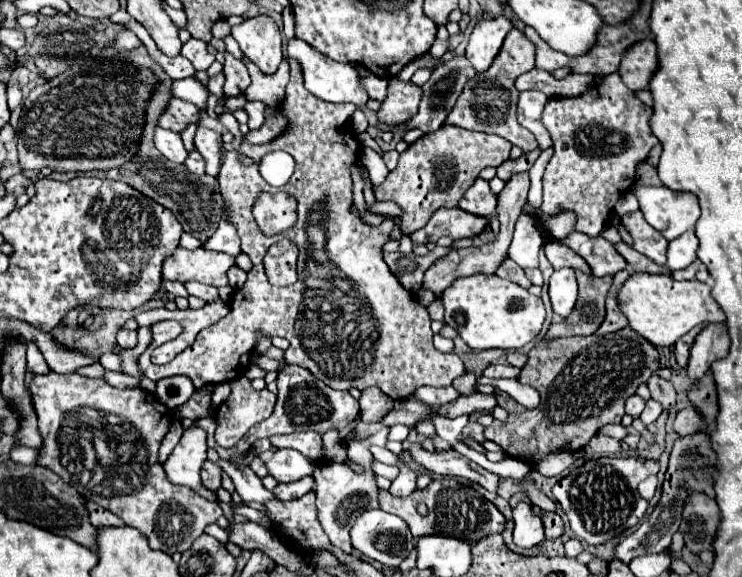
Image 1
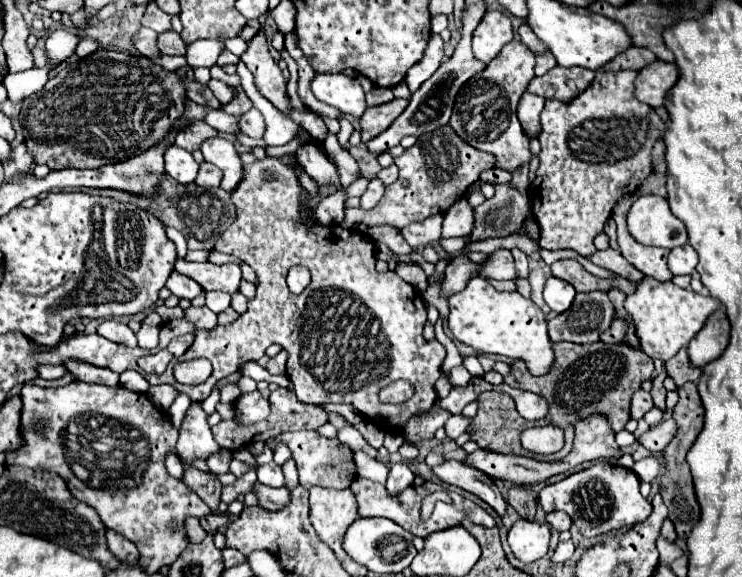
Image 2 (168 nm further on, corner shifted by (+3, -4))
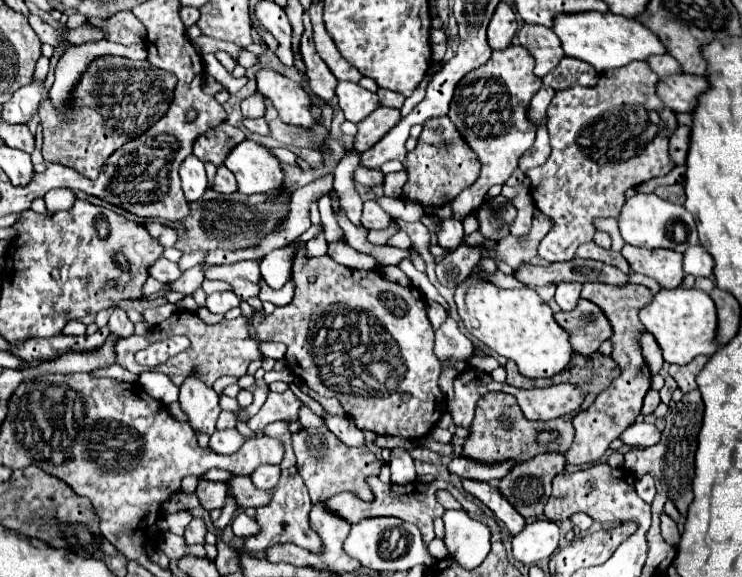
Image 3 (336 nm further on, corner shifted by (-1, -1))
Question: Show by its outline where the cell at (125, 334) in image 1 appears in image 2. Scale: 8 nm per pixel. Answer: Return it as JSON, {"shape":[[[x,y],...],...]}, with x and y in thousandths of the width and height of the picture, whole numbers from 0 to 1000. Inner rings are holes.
{"shape":[[[143,555],[132,565],[132,579],[151,589],[151,593],[156,593],[156,596],[164,596],[164,600],[175,600],[175,603],[183,600],[183,582],[167,558]]]}

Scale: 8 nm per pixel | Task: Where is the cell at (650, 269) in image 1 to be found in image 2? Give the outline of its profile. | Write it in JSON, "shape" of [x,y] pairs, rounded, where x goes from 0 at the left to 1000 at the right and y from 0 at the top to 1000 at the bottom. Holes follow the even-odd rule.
{"shape":[[[817,430],[817,433],[798,440],[795,454],[803,461],[811,461],[811,464],[819,464],[827,475],[833,475],[849,489],[860,489],[868,482],[868,475],[860,464],[854,464],[849,454],[844,454],[844,447],[833,433],[825,433],[825,430]]]}

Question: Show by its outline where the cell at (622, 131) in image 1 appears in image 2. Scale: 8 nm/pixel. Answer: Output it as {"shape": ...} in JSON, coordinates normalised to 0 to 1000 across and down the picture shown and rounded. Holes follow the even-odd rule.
{"shape":[[[857,121],[836,125],[803,125],[803,135],[782,166],[768,177],[736,173],[728,198],[730,229],[728,243],[728,288],[714,319],[717,367],[728,392],[728,426],[739,433],[771,430],[782,444],[798,444],[803,437],[801,412],[814,399],[817,381],[825,371],[827,354],[844,340],[854,336],[868,308],[879,298],[876,260],[881,246],[895,229],[895,211],[887,205],[881,187],[865,180],[854,170],[854,135]]]}

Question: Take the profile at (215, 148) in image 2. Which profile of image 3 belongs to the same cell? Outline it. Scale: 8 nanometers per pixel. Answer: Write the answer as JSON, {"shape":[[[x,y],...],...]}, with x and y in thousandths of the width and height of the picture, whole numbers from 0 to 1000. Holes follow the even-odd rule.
{"shape":[[[337,241],[313,258],[302,286],[318,303],[323,324],[321,331],[329,338],[364,334],[385,321],[385,303],[377,276],[367,262]]]}

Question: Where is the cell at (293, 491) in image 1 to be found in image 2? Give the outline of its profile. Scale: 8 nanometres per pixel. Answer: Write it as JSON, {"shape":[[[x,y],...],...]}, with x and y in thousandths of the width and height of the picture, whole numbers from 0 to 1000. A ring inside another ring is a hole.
{"shape":[[[345,839],[342,853],[348,856],[348,877],[358,880],[358,884],[377,884],[391,870],[391,849],[383,846],[364,846],[356,839]]]}

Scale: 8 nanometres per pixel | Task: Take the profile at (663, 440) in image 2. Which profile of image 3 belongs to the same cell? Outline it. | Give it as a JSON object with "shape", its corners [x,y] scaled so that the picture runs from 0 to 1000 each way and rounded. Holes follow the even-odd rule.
{"shape":[[[854,733],[836,754],[836,761],[846,775],[876,775],[889,764],[889,747],[876,733]]]}

